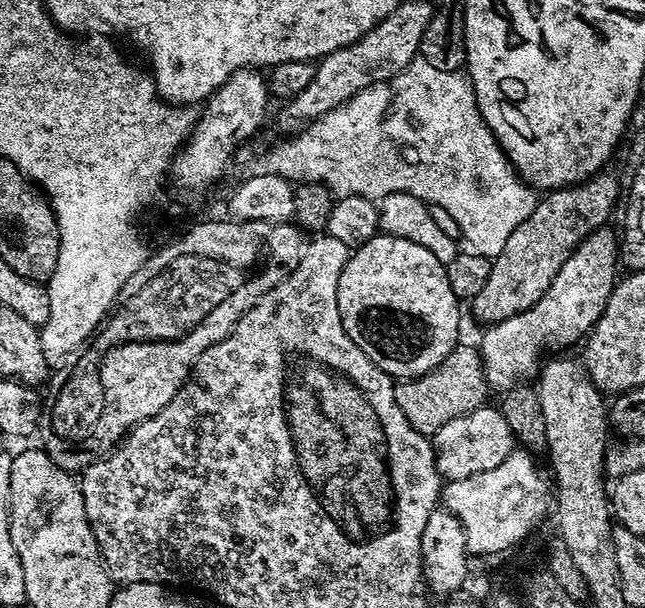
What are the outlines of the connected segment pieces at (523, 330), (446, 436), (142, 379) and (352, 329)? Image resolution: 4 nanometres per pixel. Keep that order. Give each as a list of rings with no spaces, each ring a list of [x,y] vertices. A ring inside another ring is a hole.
[[[608,226],[596,228],[580,242],[580,245],[570,254],[570,258],[566,258],[562,270],[558,270],[558,274],[554,274],[554,282],[550,282],[546,294],[542,294],[542,298],[538,298],[538,302],[534,302],[534,306],[530,306],[525,312],[518,313],[517,316],[499,320],[497,324],[483,329],[484,337],[481,338],[480,344],[478,343],[478,351],[480,361],[484,364],[484,377],[487,378],[493,389],[507,390],[517,382],[528,382],[531,376],[533,379],[542,367],[540,355],[543,354],[544,348],[564,348],[567,344],[574,343],[579,336],[587,337],[593,326],[600,321],[612,289],[618,283],[618,275],[616,276],[618,236],[615,231],[612,233],[610,229],[611,227]]]
[[[485,406],[446,422],[446,426],[442,426],[435,434],[434,449],[436,471],[441,477],[445,481],[461,480],[482,470],[494,470],[498,462],[502,462],[514,451],[514,437],[499,407]]]
[[[223,300],[216,306],[216,311],[211,312],[204,320],[204,324],[200,324],[200,328],[196,328],[196,332],[192,332],[192,336],[188,336],[188,340],[180,341],[180,344],[132,344],[132,348],[111,351],[106,362],[101,363],[106,392],[102,414],[90,437],[93,449],[97,446],[110,446],[115,449],[133,427],[136,420],[134,412],[146,414],[153,406],[163,406],[172,401],[177,392],[185,387],[187,380],[184,379],[193,375],[196,359],[210,346],[226,339],[237,322],[244,317],[245,301],[235,300]]]
[[[377,234],[369,238],[365,244],[361,244],[359,248],[349,255],[346,266],[342,270],[342,278],[338,278],[338,314],[342,318],[342,326],[346,330],[346,334],[356,343],[358,350],[362,350],[362,354],[366,354],[366,358],[370,358],[370,362],[374,362],[387,376],[393,378],[421,376],[430,370],[434,370],[434,366],[438,366],[444,361],[446,354],[450,354],[458,343],[456,335],[460,332],[459,306],[461,307],[458,298],[450,290],[447,267],[440,264],[438,258],[434,258],[434,254],[430,254],[430,250],[426,250],[424,246],[396,239],[393,236]]]

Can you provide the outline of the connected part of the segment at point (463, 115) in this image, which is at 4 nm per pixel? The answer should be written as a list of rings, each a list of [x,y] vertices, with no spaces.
[[[419,58],[411,60],[396,76],[354,94],[354,98],[350,98],[345,104],[340,104],[326,115],[319,116],[316,120],[303,125],[299,131],[289,136],[292,136],[289,140],[274,145],[265,154],[264,166],[262,166],[265,173],[280,175],[282,179],[286,179],[296,186],[301,184],[323,184],[336,198],[364,196],[367,200],[378,202],[384,196],[389,196],[395,192],[405,192],[414,198],[423,200],[429,206],[437,204],[442,206],[442,210],[447,210],[450,213],[450,218],[454,218],[454,222],[460,227],[460,236],[463,239],[468,239],[467,247],[480,256],[495,258],[498,254],[502,254],[502,246],[506,246],[506,238],[510,238],[510,234],[514,234],[516,227],[536,209],[537,195],[531,187],[521,183],[512,165],[509,164],[507,156],[501,151],[500,144],[494,139],[492,131],[485,126],[484,120],[480,117],[480,111],[476,106],[476,95],[472,92],[472,81],[468,79],[463,71],[434,70],[434,66],[430,66],[425,60]]]

